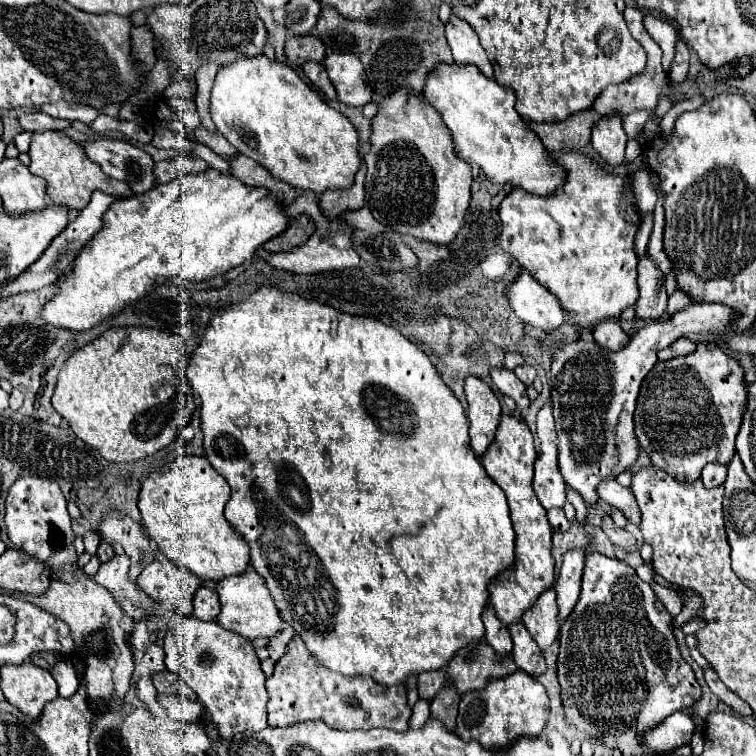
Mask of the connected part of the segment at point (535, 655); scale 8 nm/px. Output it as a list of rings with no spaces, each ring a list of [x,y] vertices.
[[[522,621],[512,623],[508,627],[508,631],[510,631],[512,641],[514,641],[512,655],[514,655],[518,669],[522,669],[522,671],[526,671],[528,675],[534,675],[534,677],[544,673],[544,669],[546,669],[544,657],[540,653],[540,647],[536,645],[534,637],[528,633],[528,629],[524,629],[524,623]]]

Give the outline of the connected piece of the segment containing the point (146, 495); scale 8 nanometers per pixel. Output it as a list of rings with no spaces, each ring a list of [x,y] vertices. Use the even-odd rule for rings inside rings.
[[[182,455],[154,471],[140,489],[142,523],[158,549],[178,565],[188,567],[200,579],[220,581],[244,573],[250,567],[250,549],[224,517],[230,487],[216,469],[200,455]]]

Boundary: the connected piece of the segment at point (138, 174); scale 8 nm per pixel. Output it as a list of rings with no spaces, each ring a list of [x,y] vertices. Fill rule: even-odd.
[[[94,141],[82,143],[86,155],[100,163],[102,171],[108,177],[128,181],[134,193],[146,193],[156,185],[154,177],[154,161],[152,157],[136,145],[126,141]]]

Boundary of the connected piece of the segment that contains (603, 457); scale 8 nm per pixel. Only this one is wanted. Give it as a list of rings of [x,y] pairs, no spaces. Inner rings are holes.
[[[692,303],[676,311],[664,321],[654,321],[632,331],[630,341],[620,351],[610,351],[596,345],[592,335],[584,335],[572,343],[564,343],[552,351],[552,405],[558,431],[558,469],[566,485],[582,495],[588,505],[598,501],[598,485],[628,471],[638,457],[638,441],[634,441],[632,415],[642,379],[656,365],[656,351],[670,347],[678,337],[734,335],[734,309],[718,303]],[[626,415],[626,449],[618,447],[616,425],[618,417]]]

